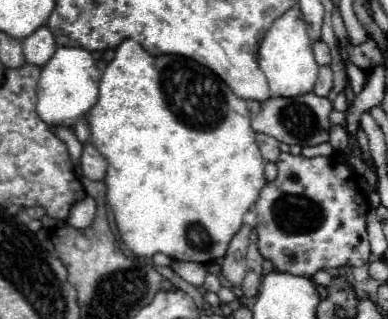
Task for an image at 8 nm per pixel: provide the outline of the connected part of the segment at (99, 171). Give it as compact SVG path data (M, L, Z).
M92 142L84 144L80 166L82 166L82 174L88 180L104 180L106 176L106 160L100 156L100 152Z

